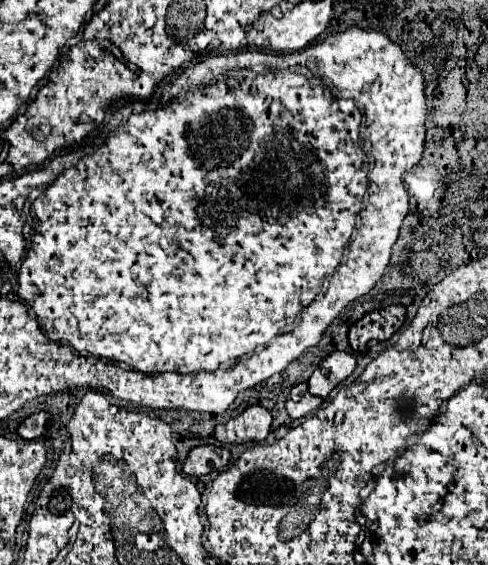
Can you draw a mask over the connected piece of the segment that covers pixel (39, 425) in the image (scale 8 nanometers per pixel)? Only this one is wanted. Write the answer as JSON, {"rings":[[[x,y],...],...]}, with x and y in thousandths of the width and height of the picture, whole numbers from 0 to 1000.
{"rings":[[[78,729],[78,733],[66,733],[61,740],[53,740],[41,758],[37,758],[37,768],[53,779],[70,779],[78,772],[86,772],[94,765],[94,750],[98,750],[98,736],[94,729]]]}

